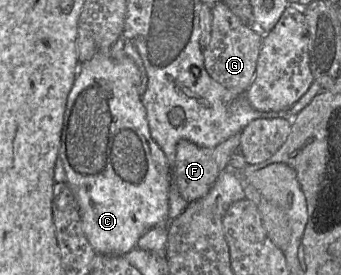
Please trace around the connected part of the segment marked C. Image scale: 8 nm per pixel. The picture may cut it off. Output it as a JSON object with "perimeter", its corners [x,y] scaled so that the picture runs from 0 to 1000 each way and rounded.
{"perimeter":[[[290,189],[270,215],[235,229],[226,276],[196,356],[196,389],[188,411],[188,447],[179,484],[173,571],[179,575],[194,633],[194,665],[211,691],[240,804],[246,851],[284,924],[305,927],[367,927],[390,909],[408,865],[437,833],[493,815],[496,793],[496,698],[501,684],[501,604],[466,527],[449,509],[440,487],[428,396],[405,324],[413,302],[413,269],[384,211],[364,211],[355,222],[334,222],[317,189]]]}

